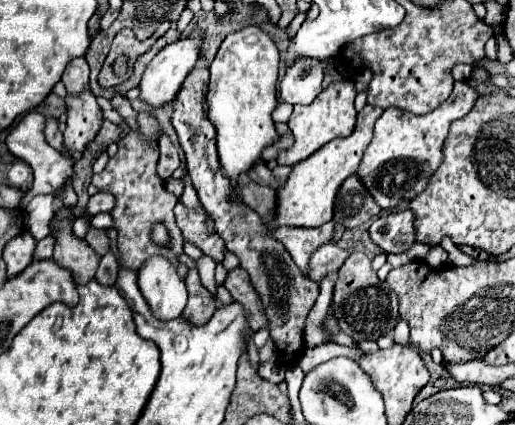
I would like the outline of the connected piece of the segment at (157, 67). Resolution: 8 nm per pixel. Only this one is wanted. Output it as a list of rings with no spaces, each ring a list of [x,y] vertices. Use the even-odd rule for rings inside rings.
[[[194,30],[188,38],[180,38],[178,42],[174,44],[168,44],[164,46],[154,58],[152,62],[146,66],[144,74],[142,74],[142,82],[140,82],[140,100],[146,102],[150,108],[160,108],[164,106],[166,102],[172,102],[184,82],[184,78],[188,76],[188,72],[194,68],[196,60],[200,58],[202,50],[202,38],[200,38],[200,32]]]

